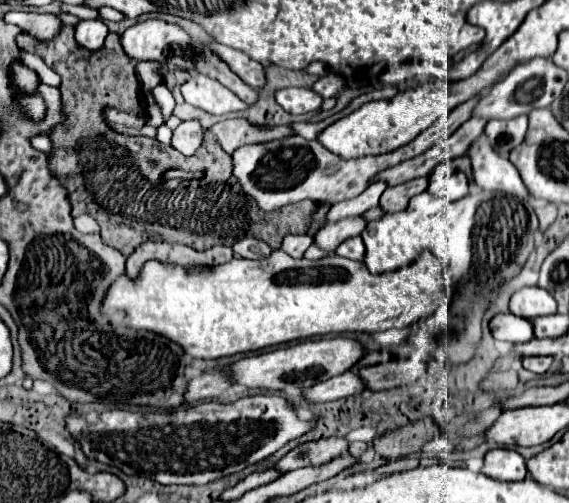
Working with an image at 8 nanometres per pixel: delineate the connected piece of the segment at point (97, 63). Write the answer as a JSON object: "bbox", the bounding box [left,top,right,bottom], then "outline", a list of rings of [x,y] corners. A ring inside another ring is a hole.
{"bbox":[18,26,318,256],"outline":[[[62,26],[62,30],[48,42],[38,42],[32,36],[22,32],[18,36],[18,46],[22,50],[32,52],[32,54],[40,54],[40,58],[62,78],[58,90],[62,94],[64,122],[56,124],[52,128],[52,132],[48,134],[52,140],[52,152],[48,154],[48,166],[50,166],[50,172],[54,176],[58,176],[60,184],[68,190],[72,216],[80,216],[80,214],[88,212],[100,224],[102,240],[108,246],[114,246],[124,256],[128,256],[138,244],[146,242],[146,240],[178,242],[178,244],[192,246],[194,250],[206,250],[216,244],[232,246],[234,242],[238,242],[244,236],[254,236],[254,238],[264,240],[270,248],[272,246],[278,248],[278,242],[282,236],[308,232],[314,212],[318,208],[316,202],[302,200],[302,202],[288,204],[288,206],[274,210],[274,212],[262,212],[258,208],[258,204],[254,202],[254,198],[244,194],[238,180],[234,180],[232,156],[222,152],[218,146],[210,148],[210,150],[200,148],[200,152],[196,152],[194,156],[184,158],[178,152],[175,154],[175,149],[171,145],[160,148],[160,144],[156,140],[152,140],[152,146],[146,150],[144,150],[144,146],[142,148],[132,146],[132,140],[128,144],[128,136],[118,134],[116,130],[112,130],[106,124],[106,120],[102,118],[102,110],[106,106],[114,106],[116,110],[122,110],[122,112],[128,112],[128,114],[134,114],[140,118],[144,116],[142,90],[140,90],[138,78],[134,74],[136,60],[126,56],[118,34],[108,34],[104,46],[96,52],[90,52],[90,50],[76,44],[72,26]],[[172,168],[188,170],[192,174],[200,172],[200,178],[184,178],[184,180],[168,178],[166,172]]]}

